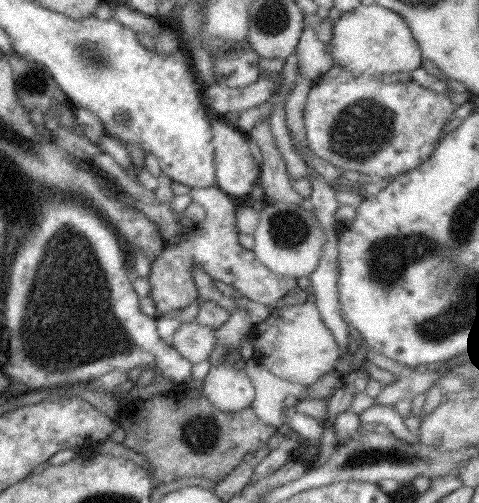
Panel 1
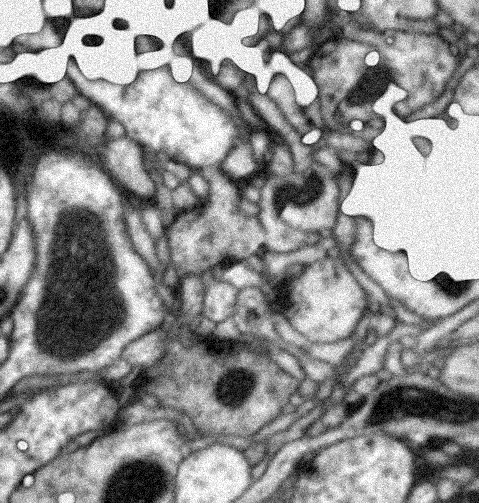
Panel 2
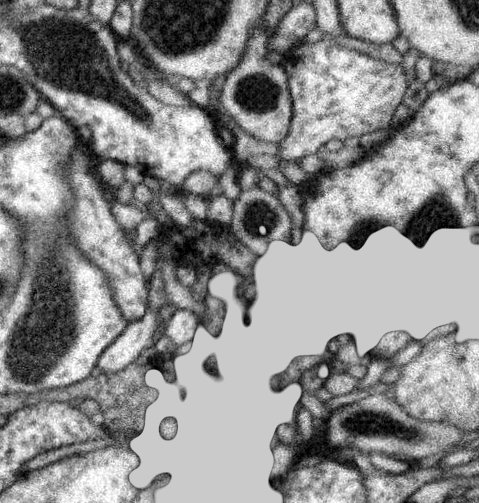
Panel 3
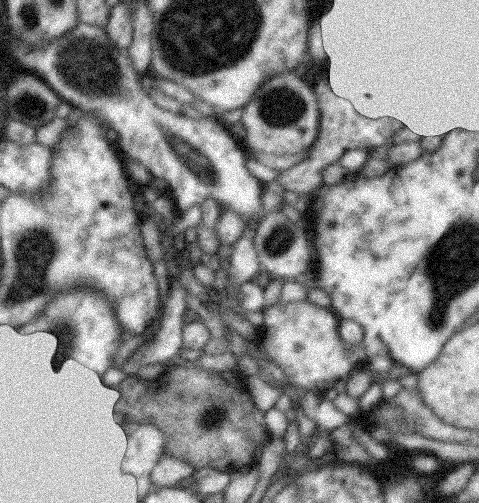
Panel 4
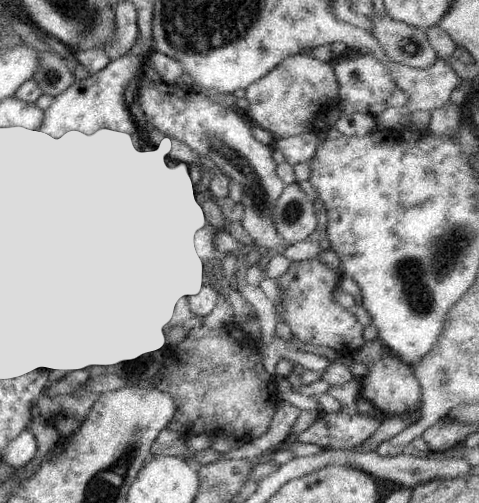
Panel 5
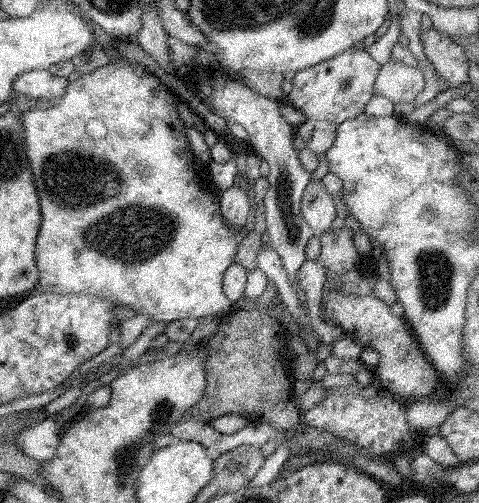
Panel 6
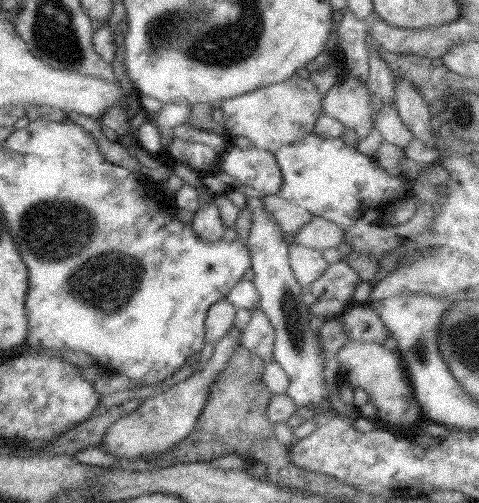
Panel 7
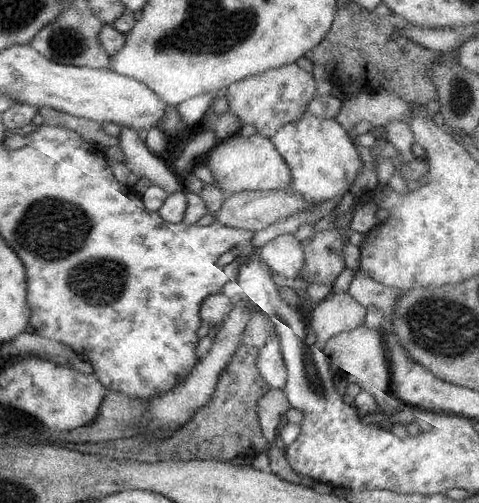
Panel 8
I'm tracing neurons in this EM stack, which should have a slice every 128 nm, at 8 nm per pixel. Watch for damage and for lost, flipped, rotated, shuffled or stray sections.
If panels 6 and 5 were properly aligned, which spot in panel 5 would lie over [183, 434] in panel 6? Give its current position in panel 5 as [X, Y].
[155, 452]

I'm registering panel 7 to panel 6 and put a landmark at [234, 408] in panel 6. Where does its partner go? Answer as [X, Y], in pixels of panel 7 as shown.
[223, 452]

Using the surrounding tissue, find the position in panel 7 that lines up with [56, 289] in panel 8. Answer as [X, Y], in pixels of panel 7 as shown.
[64, 295]

